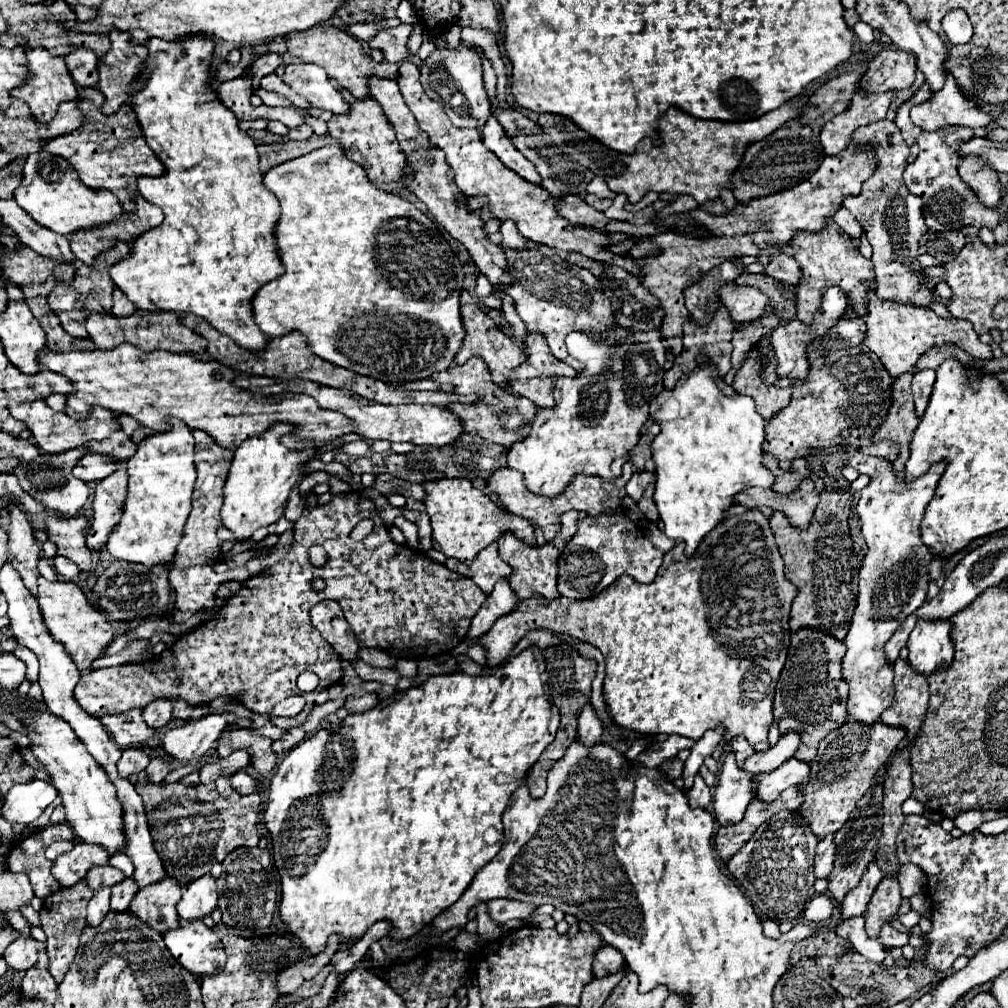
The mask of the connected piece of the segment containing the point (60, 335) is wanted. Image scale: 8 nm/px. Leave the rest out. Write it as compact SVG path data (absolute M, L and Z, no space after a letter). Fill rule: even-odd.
M47 317L47 321L41 321L43 331L47 333L47 347L51 351L73 351L73 349L95 349L91 339L75 339L61 327L59 319Z

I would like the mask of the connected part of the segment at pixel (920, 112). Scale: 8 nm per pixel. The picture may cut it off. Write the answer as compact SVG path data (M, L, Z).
M947 75L943 89L933 91L931 99L919 103L911 109L911 121L925 131L933 131L947 125L965 125L965 127L985 127L991 123L991 117L985 111L971 107L965 97L959 93L959 87L951 75Z

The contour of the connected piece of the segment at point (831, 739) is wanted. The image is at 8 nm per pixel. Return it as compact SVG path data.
M849 717L849 723L833 729L817 749L817 757L811 761L811 781L805 785L805 801L801 805L801 815L811 825L817 837L835 833L851 815L863 793L875 783L875 773L905 739L903 727L891 727L881 721L871 727Z

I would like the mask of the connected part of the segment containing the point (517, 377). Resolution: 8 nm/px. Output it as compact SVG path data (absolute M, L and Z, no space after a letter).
M527 333L523 345L523 353L527 361L509 373L509 389L513 393L525 395L537 407L551 407L551 383L555 375L575 375L577 371L567 363L559 361L541 333Z

